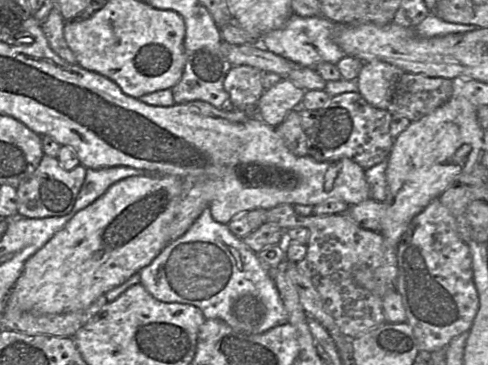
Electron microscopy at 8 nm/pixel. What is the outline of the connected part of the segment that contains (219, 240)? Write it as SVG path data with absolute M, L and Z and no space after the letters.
M206 208L182 236L169 243L138 274L140 284L156 300L195 306L206 319L222 320L236 333L258 335L288 323L287 312L273 280L268 275L267 268L258 254L244 244L243 239L235 237L228 225L215 221Z

